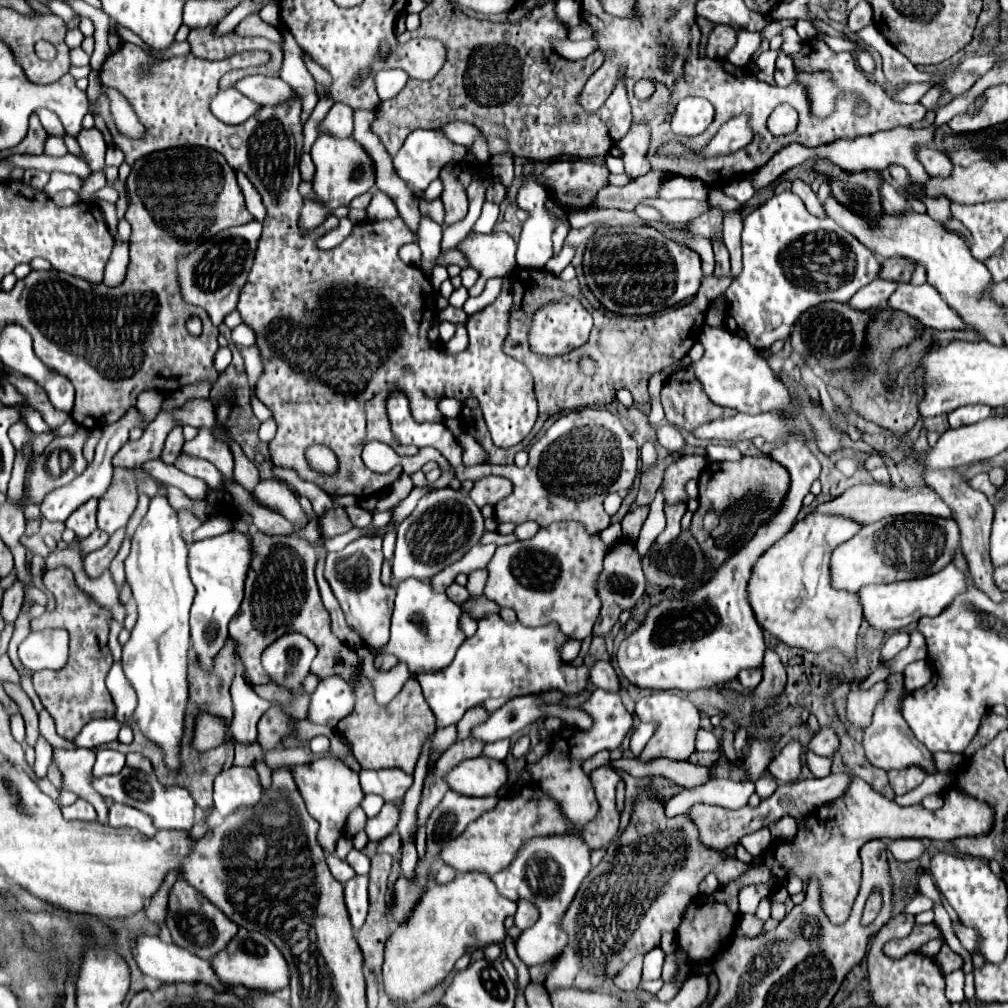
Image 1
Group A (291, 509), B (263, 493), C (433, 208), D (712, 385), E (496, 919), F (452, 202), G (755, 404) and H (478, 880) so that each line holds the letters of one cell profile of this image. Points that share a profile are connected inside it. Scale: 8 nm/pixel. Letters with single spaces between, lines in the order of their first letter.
A B
C
D G
E H
F

